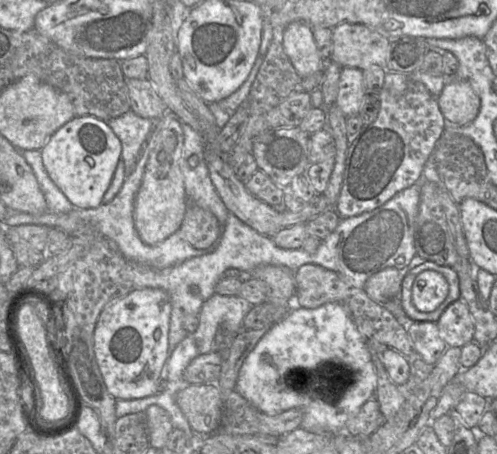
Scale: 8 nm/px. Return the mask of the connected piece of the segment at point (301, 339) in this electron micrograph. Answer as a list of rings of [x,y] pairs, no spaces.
[[[330,302],[313,309],[293,305],[288,314],[280,322],[273,325],[261,337],[252,351],[245,358],[238,372],[235,390],[254,407],[266,415],[277,415],[284,411],[298,408],[303,411],[303,419],[300,428],[318,433],[343,433],[347,421],[359,412],[360,408],[367,400],[374,398],[376,386],[377,376],[368,341],[358,331],[347,310],[339,303]]]

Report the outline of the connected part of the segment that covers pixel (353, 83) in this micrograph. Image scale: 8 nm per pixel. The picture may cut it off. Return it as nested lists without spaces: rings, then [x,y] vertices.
[[[342,68],[335,104],[350,117],[359,113],[364,97],[363,71],[357,68]]]

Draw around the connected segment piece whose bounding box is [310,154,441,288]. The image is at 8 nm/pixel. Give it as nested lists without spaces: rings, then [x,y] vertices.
[[[432,154],[424,165],[421,179],[412,186],[398,192],[377,209],[341,218],[336,229],[322,240],[313,254],[310,254],[312,263],[336,272],[343,280],[358,288],[363,288],[369,277],[385,268],[402,269],[406,267],[416,255],[414,223],[424,180],[441,185]]]

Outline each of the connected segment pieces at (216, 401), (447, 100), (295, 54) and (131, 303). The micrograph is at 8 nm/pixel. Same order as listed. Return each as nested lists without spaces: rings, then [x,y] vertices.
[[[188,384],[176,394],[176,403],[195,433],[209,435],[218,428],[222,392],[216,384]]]
[[[449,78],[437,97],[446,122],[454,126],[471,123],[480,111],[480,98],[471,85],[458,78]]]
[[[293,21],[287,25],[282,36],[282,45],[301,77],[323,71],[326,61],[330,61],[321,57],[313,28],[303,21]]]
[[[135,288],[110,302],[100,313],[93,334],[95,359],[108,393],[116,400],[157,393],[157,381],[169,358],[171,300],[160,288]]]

